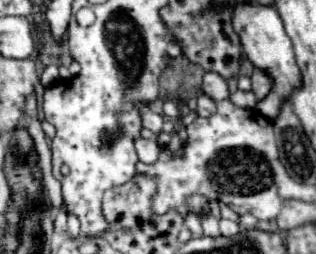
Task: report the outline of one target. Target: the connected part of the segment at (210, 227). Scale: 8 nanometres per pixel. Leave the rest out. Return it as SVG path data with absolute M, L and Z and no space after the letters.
M204 211L204 215L200 215L200 221L202 221L204 235L208 235L208 237L218 237L218 235L220 235L220 229L218 229L218 219L216 219L212 213Z

